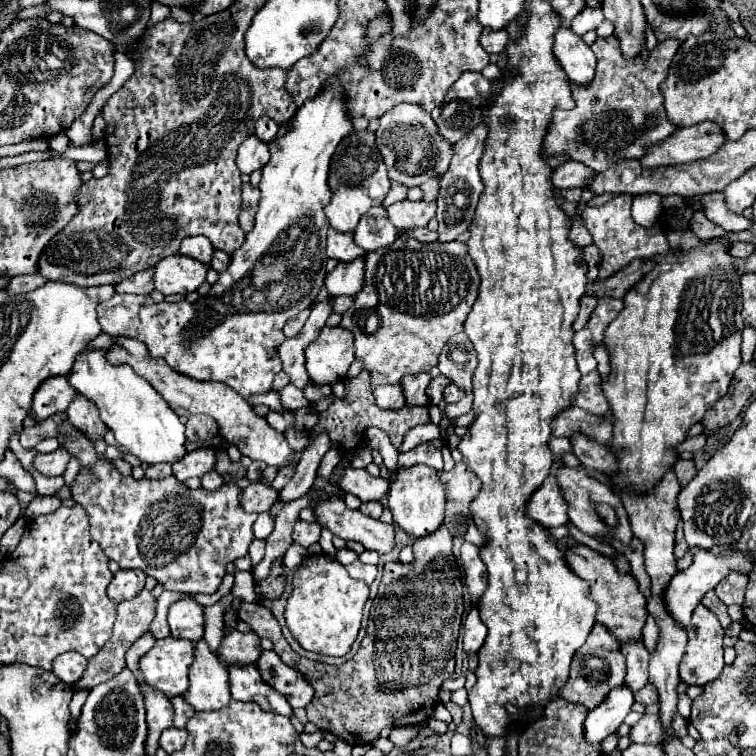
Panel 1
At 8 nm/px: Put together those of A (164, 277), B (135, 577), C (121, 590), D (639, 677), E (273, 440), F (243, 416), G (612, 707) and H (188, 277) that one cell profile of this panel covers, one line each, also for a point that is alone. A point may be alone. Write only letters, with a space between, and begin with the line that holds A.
A H
B C
D
E F
G

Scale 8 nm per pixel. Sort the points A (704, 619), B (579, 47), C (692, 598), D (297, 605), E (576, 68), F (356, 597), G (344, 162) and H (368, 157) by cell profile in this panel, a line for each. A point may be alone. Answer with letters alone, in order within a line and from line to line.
A
B E
C
D F
G H

